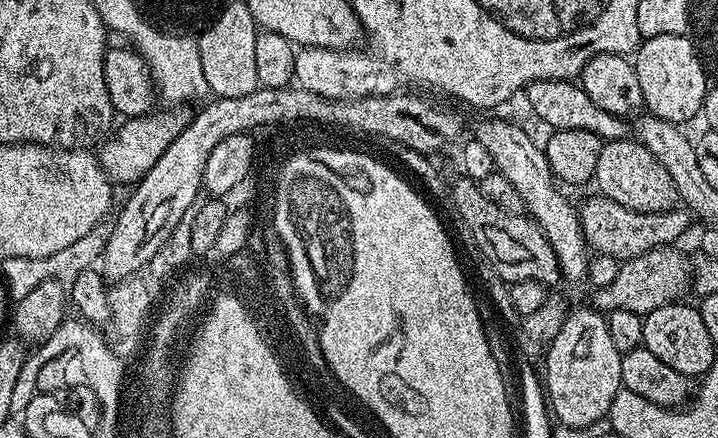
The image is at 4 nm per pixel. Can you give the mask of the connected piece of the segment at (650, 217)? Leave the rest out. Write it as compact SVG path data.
M593 194L583 205L579 205L578 213L580 216L580 226L584 240L593 253L602 256L613 256L618 261L626 261L630 258L638 258L655 248L667 248L677 243L676 239L688 228L689 213L683 207L677 206L665 212L639 212L630 210L626 206L618 206L610 198L599 194Z

